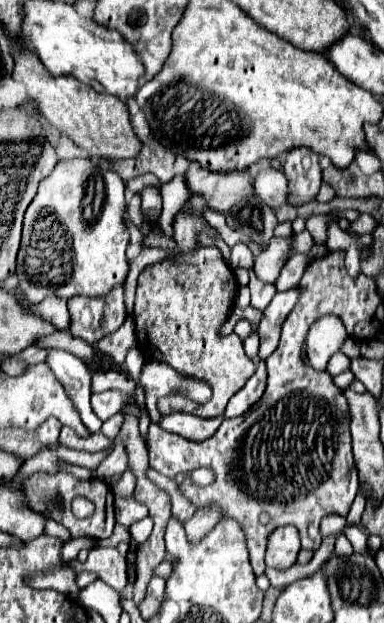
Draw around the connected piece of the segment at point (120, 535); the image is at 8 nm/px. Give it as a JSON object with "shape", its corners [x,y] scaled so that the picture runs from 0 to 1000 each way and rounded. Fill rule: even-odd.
{"shape":[[[302,841],[294,857],[289,862],[284,862],[276,867],[253,867],[247,870],[250,878],[305,878],[307,872],[328,870],[336,872],[336,867],[341,865],[339,854],[320,848],[320,844]]]}

